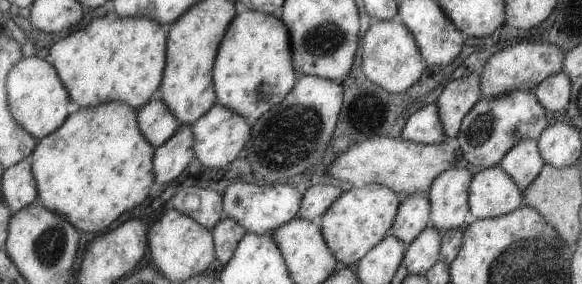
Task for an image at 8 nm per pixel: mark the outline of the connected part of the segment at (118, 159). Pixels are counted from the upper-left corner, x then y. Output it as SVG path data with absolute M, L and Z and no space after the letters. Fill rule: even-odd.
M120 100L109 101L102 105L95 105L89 108L72 107L68 117L64 119L62 125L55 129L52 133L38 139L32 151L31 172L37 189L37 200L46 209L61 215L69 224L72 224L79 232L88 231L88 233L102 233L114 219L121 213L132 210L136 205L140 205L144 199L149 199L148 194L152 190L156 190L156 181L154 179L152 160L153 147L148 140L142 135L137 124L137 112L129 105Z

